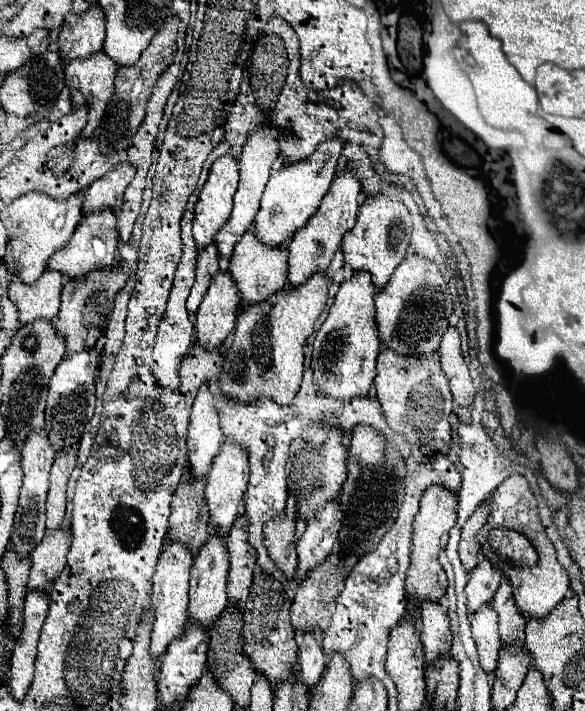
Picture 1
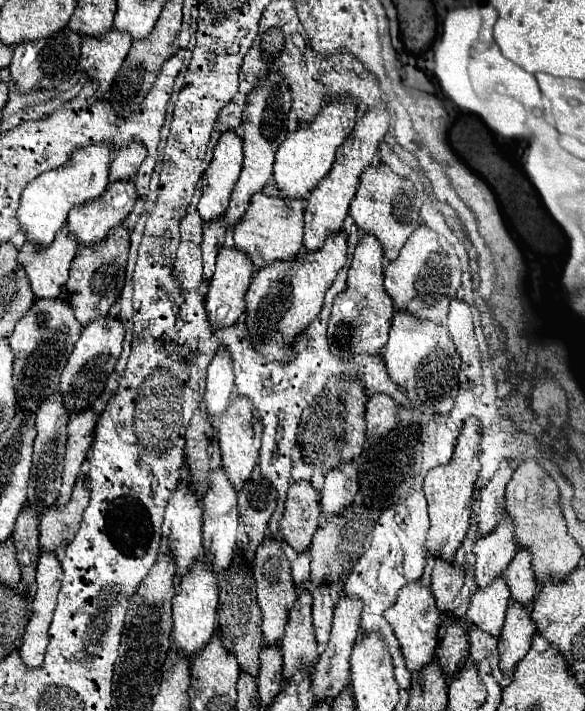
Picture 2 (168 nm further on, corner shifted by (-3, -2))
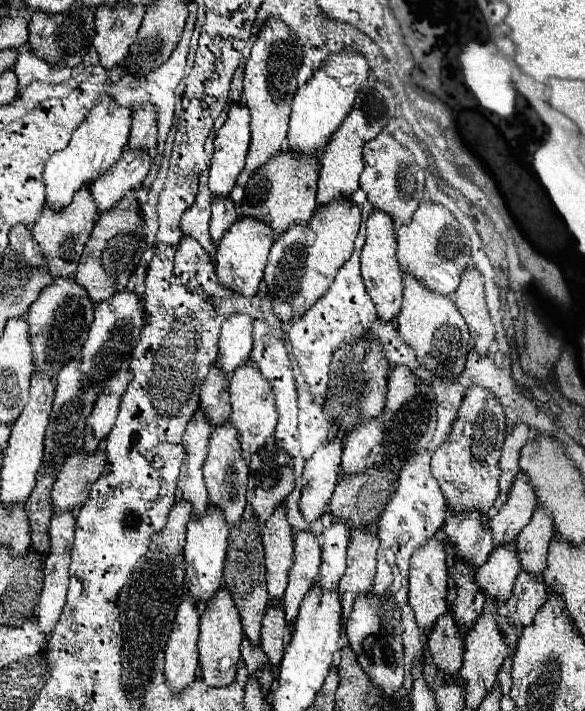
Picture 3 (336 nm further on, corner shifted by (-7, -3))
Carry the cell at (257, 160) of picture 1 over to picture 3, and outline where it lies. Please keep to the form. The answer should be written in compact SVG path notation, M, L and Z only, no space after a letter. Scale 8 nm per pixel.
M267 19L259 31L259 37L251 49L251 57L245 63L245 79L243 79L243 101L251 111L251 145L247 153L247 165L241 171L237 185L245 187L255 169L263 167L273 155L277 155L283 147L289 127L291 101L297 91L297 73L303 61L301 43L297 35L281 23L281 19Z

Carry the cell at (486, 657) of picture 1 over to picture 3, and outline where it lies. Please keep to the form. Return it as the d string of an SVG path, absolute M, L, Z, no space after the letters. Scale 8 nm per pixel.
M495 547L489 553L489 559L477 569L475 583L485 591L487 599L499 603L507 601L513 589L513 581L521 569L517 563L517 549L513 547Z

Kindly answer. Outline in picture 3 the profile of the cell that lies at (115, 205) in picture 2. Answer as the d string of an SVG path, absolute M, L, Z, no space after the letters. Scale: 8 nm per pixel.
M129 145L121 153L121 159L97 179L91 187L91 195L99 207L99 213L113 209L125 191L135 189L143 183L145 175L151 169L151 157L145 149L131 149Z

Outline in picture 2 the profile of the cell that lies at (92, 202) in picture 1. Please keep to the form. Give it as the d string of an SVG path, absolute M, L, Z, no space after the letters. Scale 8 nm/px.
M133 142L129 148L115 152L109 166L109 182L119 182L121 178L133 178L145 160L147 150L141 142Z

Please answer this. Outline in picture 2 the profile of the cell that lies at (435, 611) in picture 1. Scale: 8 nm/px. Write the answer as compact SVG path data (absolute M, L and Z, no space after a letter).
M443 560L435 562L431 588L433 588L433 598L437 602L437 610L443 616L453 614L453 618L465 618L471 586L473 578L467 578L457 562L453 564L447 564Z

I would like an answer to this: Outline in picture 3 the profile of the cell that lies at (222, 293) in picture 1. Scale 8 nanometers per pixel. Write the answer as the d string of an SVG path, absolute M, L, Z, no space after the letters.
M247 217L237 219L233 227L229 227L229 231L221 237L221 243L215 253L219 281L245 297L255 295L259 291L269 247L273 245L273 241L275 241L275 231L271 231L267 223L261 223L261 219L247 219Z

